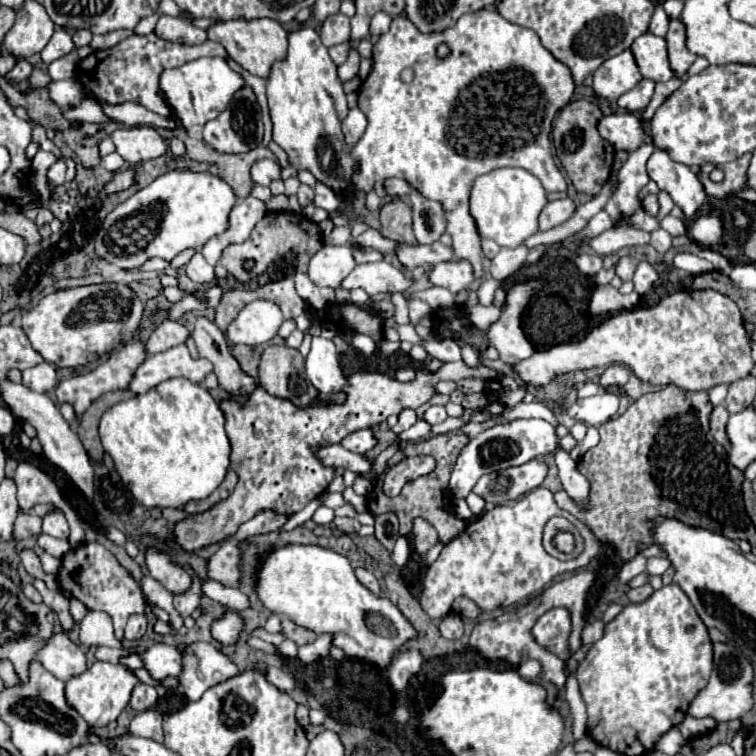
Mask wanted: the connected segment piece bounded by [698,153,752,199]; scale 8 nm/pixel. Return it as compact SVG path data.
M746 153L746 155L742 155L740 159L722 165L724 181L720 181L720 183L716 183L716 181L712 181L710 177L706 177L706 173L700 173L698 177L700 177L706 193L712 195L712 197L722 199L722 197L726 197L728 193L748 189L748 185L746 185L746 169L748 169L748 165L750 165L750 157L752 157L752 153Z

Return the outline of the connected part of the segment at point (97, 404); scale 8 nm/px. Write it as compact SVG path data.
M122 389L122 391L110 391L110 393L104 393L102 397L98 397L90 409L80 417L80 427L78 427L78 437L84 445L84 449L88 451L90 459L92 461L100 461L102 455L104 455L104 447L100 443L100 437L98 437L98 423L100 423L100 417L104 411L108 411L112 405L116 405L118 401L124 401L124 399L130 399L134 397L134 393L130 393L130 389Z

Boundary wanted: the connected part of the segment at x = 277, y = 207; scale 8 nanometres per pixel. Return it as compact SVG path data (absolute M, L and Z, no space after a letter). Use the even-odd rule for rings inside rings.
M284 194L271 196L266 201L268 211L287 211L288 210L288 197Z

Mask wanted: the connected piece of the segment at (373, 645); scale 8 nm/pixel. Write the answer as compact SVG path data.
M290 543L266 551L256 573L256 593L272 613L284 615L316 635L332 633L334 645L346 651L346 657L374 661L380 667L386 667L396 649L416 635L390 599L370 593L356 579L350 561L326 547Z

